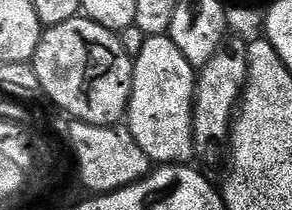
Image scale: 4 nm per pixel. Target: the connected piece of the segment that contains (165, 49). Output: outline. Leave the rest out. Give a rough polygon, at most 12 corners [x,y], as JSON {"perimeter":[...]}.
{"perimeter":[[168,34],[133,60],[127,129],[157,165],[194,158],[197,75]]}

